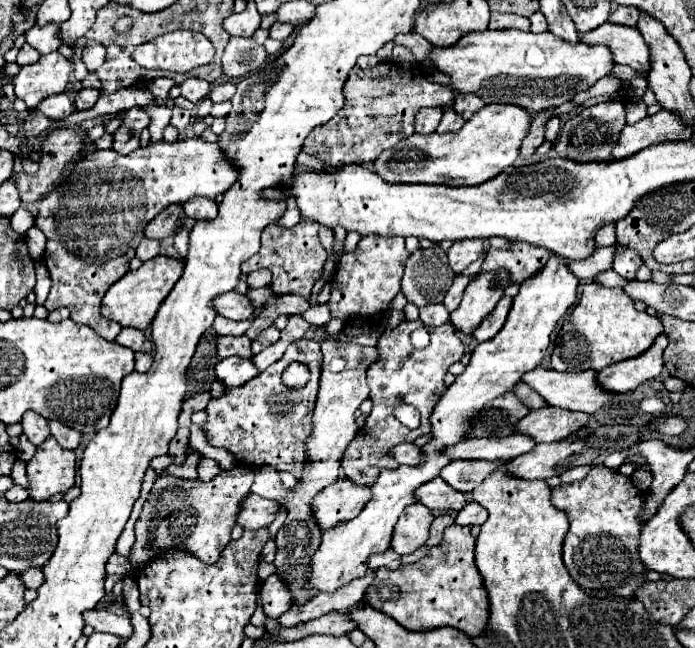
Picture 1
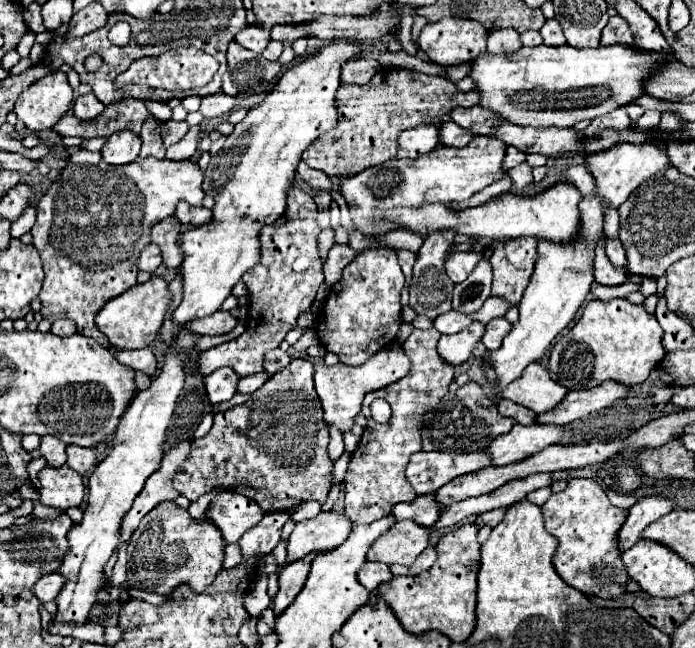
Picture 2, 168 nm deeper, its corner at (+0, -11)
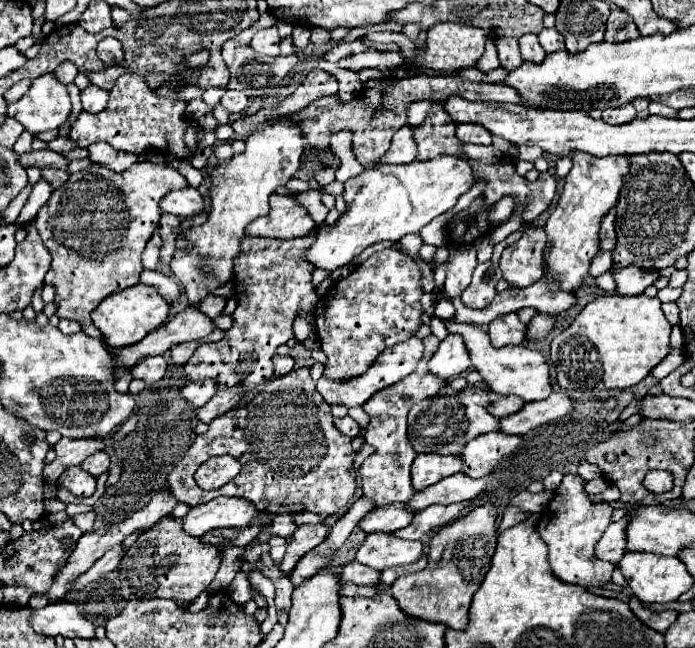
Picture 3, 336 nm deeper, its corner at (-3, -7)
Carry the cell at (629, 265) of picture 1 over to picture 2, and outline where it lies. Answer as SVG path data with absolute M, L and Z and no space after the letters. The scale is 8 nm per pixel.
M606 237L606 255L612 265L626 269L626 255L618 237Z

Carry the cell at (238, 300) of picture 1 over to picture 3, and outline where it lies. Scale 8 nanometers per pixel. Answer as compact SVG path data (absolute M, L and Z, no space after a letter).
M185 307L181 313L165 321L159 329L151 331L139 343L127 345L123 349L113 349L113 353L117 355L117 361L131 369L139 359L147 355L163 355L177 343L203 339L213 331L215 331L213 319L209 319L207 315L203 315L203 311L197 311L195 307Z

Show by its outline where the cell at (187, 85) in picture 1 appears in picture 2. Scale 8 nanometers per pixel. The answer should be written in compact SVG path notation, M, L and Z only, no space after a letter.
M216 93L216 95L208 95L208 97L202 99L200 113L202 113L206 119L224 117L226 113L232 113L234 107L236 107L236 99L232 99L232 97L226 95L226 93Z

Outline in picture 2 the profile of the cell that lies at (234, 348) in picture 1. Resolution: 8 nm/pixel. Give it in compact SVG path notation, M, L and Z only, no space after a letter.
M294 219L284 223L284 227L266 225L260 231L260 261L242 277L250 293L248 327L238 339L216 345L198 355L198 371L204 377L214 373L218 367L230 367L238 377L264 371L266 351L278 347L284 341L284 335L296 327L298 315L312 307L314 295L324 281L316 243L318 233L318 223L308 219Z

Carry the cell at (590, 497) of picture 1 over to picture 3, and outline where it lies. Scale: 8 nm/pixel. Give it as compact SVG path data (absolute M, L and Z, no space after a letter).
M565 475L555 497L545 507L539 519L539 533L549 547L549 563L551 571L565 583L581 585L581 587L603 587L611 583L611 573L615 569L613 563L595 559L595 543L601 539L603 531L611 523L613 507L603 501L595 501L583 489L583 479L579 475Z

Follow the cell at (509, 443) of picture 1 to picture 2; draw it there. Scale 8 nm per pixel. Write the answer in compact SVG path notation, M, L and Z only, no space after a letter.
M420 451L412 455L406 477L410 485L418 491L418 495L430 495L448 481L478 471L482 467L488 467L488 455L486 453L442 453L442 451Z

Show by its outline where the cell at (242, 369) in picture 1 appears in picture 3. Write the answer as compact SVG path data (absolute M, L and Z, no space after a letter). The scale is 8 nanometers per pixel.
M203 379L203 381L187 381L181 387L181 397L187 399L193 407L203 407L217 391L219 387L215 387L215 381Z

